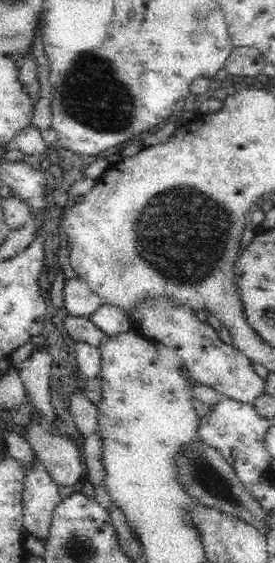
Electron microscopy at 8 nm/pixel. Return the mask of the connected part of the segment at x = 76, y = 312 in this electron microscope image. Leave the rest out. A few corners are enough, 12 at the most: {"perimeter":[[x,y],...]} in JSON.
{"perimeter":[[64,281],[63,306],[87,318],[102,304],[84,281]]}

